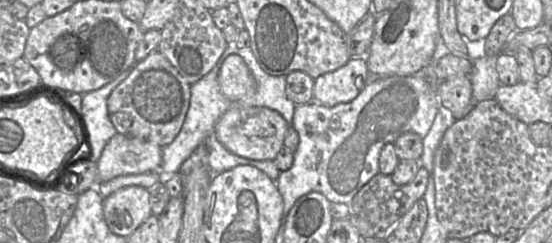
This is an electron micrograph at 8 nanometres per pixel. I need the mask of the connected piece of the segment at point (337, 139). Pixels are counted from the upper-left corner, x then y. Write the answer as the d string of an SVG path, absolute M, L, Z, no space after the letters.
M411 75L411 76L390 76L379 78L367 83L359 95L351 102L342 103L335 106L325 106L317 102L310 102L307 104L296 105L291 127L297 132L299 136L299 144L294 151L293 164L289 170L280 172L276 179L276 186L283 199L283 213L282 224L285 226L285 219L293 204L302 196L311 192L319 192L323 194L331 203L345 203L349 204L354 195L376 174L379 173L379 156L382 148L389 143L393 143L401 134L412 132L419 135L422 139L428 134L433 121L441 107L439 98L437 97L435 87L432 87L425 79Z

